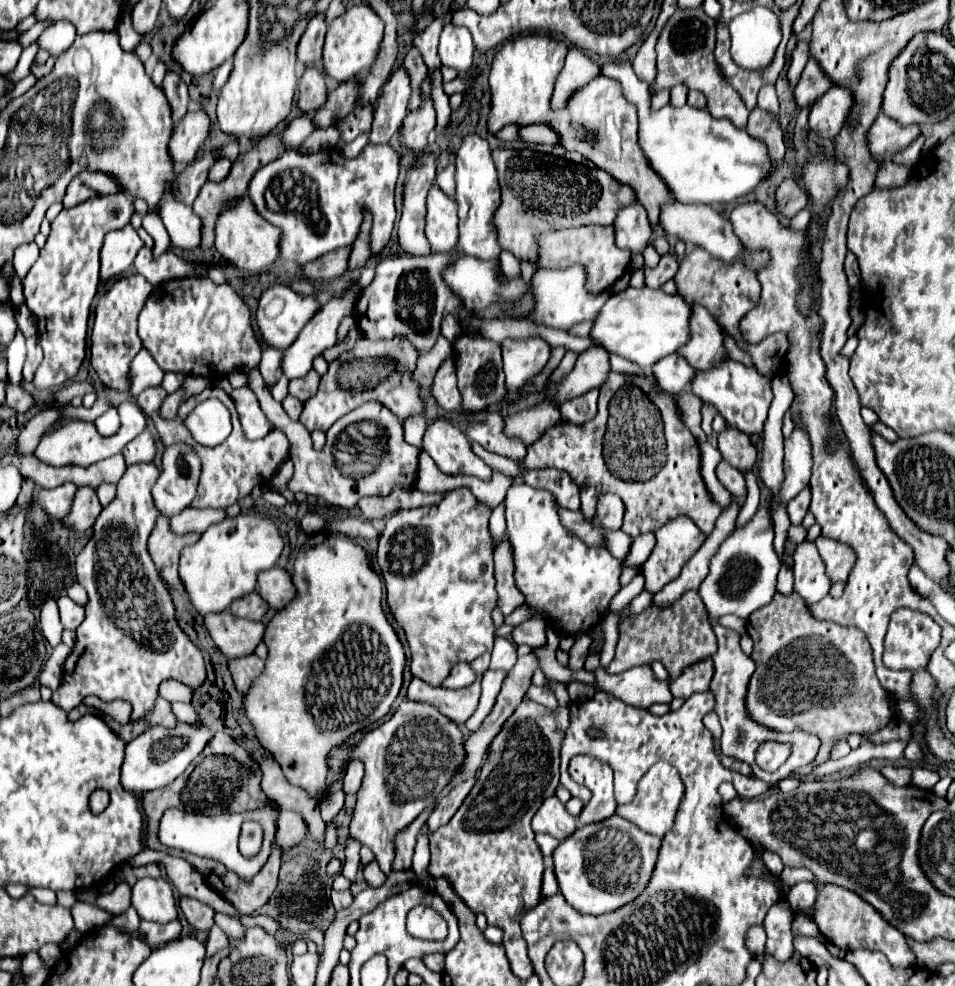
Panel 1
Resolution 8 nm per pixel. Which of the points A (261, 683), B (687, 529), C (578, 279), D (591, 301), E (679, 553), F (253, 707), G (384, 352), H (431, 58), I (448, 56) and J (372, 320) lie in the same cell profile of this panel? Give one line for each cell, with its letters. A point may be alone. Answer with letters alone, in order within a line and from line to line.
A F
B E
C D
G
H
I
J

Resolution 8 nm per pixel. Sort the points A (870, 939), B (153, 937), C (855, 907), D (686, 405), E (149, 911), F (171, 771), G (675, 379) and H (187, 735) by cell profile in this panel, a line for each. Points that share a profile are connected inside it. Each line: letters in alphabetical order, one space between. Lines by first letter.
A C
B
D
E
F H
G

